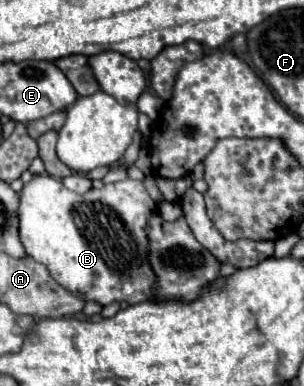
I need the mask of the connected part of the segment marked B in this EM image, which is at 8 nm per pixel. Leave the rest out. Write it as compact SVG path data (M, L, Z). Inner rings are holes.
M36 175L30 183L24 185L20 193L20 239L26 253L38 263L44 263L50 275L66 291L78 297L88 295L88 301L96 301L100 305L108 305L112 301L126 301L136 305L152 299L156 287L156 275L148 261L148 219L156 207L156 201L148 195L142 181L124 179L78 195L50 175Z

